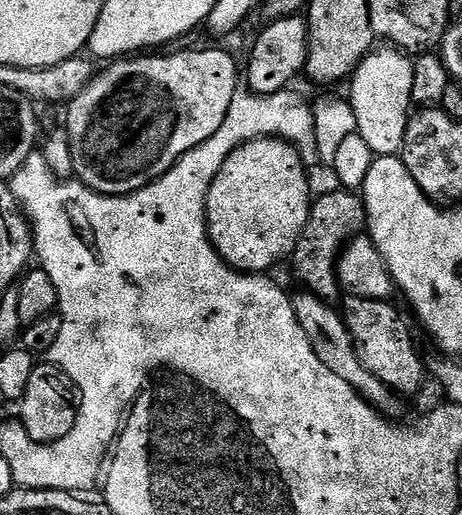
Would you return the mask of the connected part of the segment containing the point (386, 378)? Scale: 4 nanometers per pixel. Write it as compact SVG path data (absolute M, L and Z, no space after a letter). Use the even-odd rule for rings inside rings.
M347 296L343 300L342 314L344 324L350 329L352 342L356 345L358 361L378 381L382 381L389 389L401 397L416 395L424 387L426 379L426 363L420 360L416 352L416 343L412 340L412 331L400 311L392 301L370 301L366 297Z

